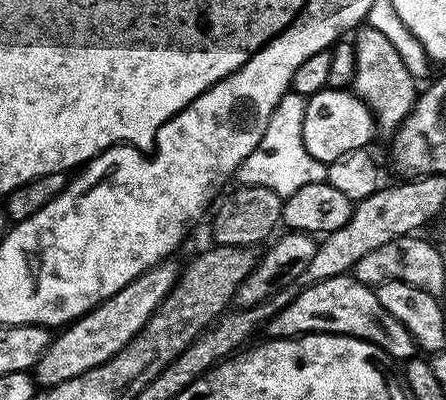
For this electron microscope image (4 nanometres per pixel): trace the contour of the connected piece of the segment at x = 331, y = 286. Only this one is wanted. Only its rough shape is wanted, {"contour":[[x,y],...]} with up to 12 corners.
{"contour":[[356,274],[302,287],[269,339],[346,335],[394,361],[417,342]]}

